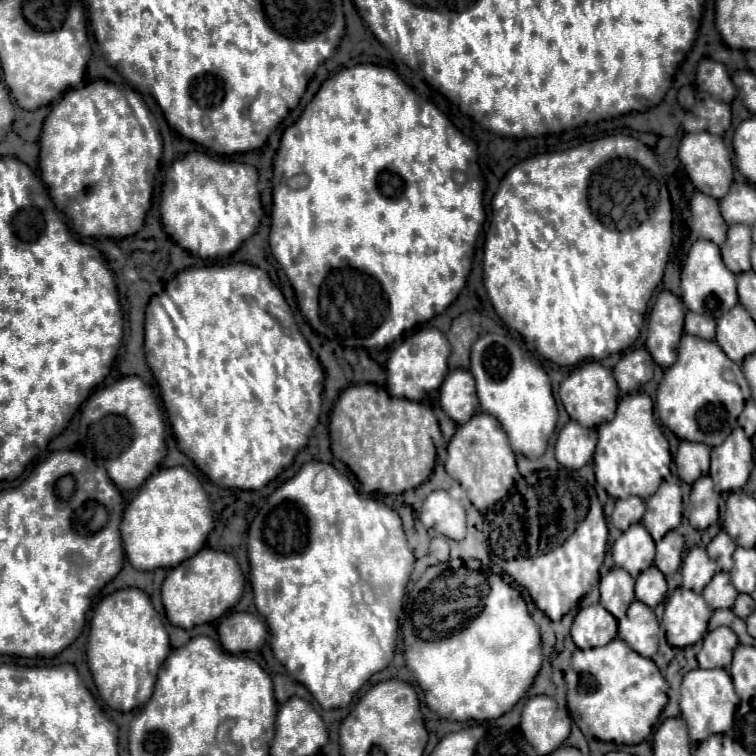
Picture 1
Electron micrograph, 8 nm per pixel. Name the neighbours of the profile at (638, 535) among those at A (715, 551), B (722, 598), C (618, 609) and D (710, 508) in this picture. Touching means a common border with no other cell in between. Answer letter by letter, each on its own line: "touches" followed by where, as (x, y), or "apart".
A: apart
B: apart
C: touches (625, 570)
D: apart

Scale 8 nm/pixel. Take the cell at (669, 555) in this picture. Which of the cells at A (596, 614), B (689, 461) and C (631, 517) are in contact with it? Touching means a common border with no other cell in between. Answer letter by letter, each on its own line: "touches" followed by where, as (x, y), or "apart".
A: apart
B: apart
C: apart

